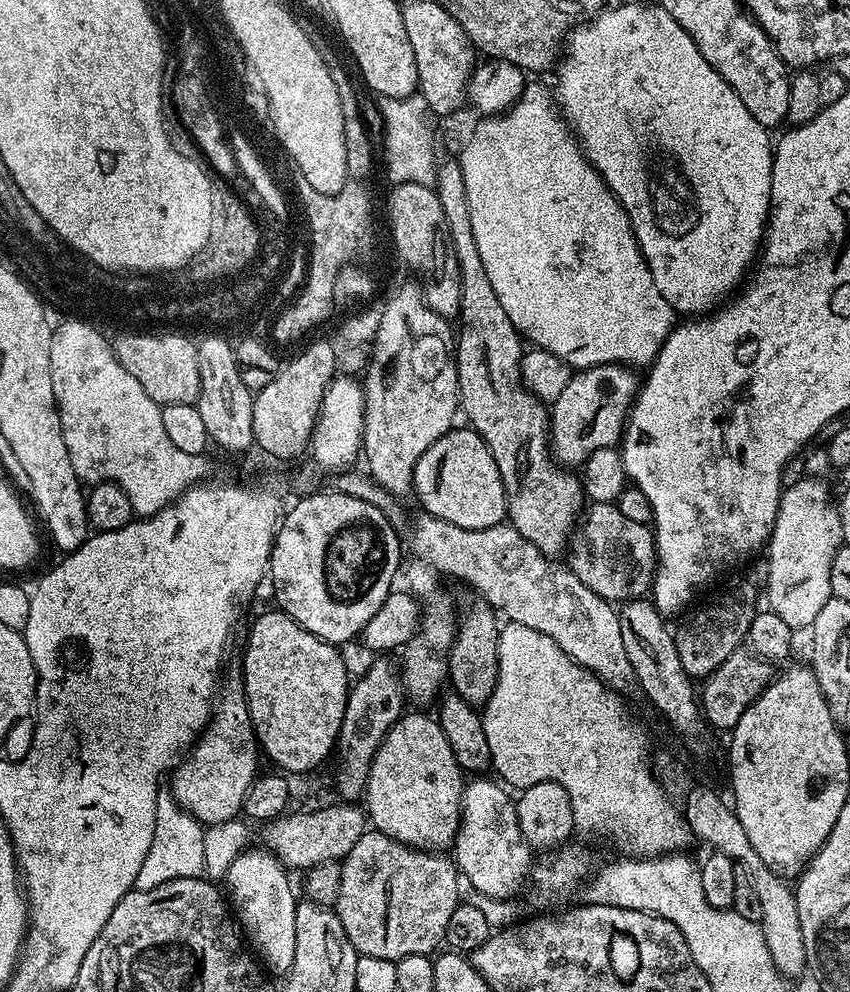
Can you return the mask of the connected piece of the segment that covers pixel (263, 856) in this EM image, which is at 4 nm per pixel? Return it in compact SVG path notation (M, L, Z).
M252 846L237 854L226 877L231 911L251 951L259 957L263 967L269 973L286 974L290 966L294 966L294 946L296 945L294 922L298 896L292 893L292 884L288 881L287 875L289 876L289 873L273 852L260 846L257 848Z

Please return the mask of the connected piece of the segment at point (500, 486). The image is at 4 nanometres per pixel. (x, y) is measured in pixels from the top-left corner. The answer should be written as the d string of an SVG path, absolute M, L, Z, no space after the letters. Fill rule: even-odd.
M453 427L422 458L418 458L416 469L412 475L414 496L420 499L420 508L431 516L442 518L446 522L454 522L454 526L462 526L466 530L486 530L495 524L505 523L508 511L508 499L504 493L504 479L498 470L498 462L494 462L494 454L486 446L486 442L471 427Z

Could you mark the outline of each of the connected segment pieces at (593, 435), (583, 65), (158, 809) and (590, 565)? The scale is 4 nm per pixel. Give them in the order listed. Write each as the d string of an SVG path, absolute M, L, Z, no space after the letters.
M599 364L577 371L576 377L560 388L558 398L550 404L550 451L557 461L576 466L595 448L621 443L626 417L638 391L638 376L636 380L632 372L623 364Z
M655 3L652 4L620 4L617 8L608 6L583 26L572 29L566 44L568 57L565 60L563 57L555 69L557 72L554 96L558 101L558 111L563 116L564 123L571 128L572 135L580 141L584 155L595 166L598 174L626 210L632 232L636 236L636 241L640 243L640 253L644 255L658 290L662 290L662 298L670 302L673 313L704 314L715 309L745 279L750 265L761 251L768 222L768 210L772 207L770 186L772 185L774 140L768 137L771 136L769 129L762 127L752 117L750 110L742 106L742 98L734 94L734 90L714 70L714 66L710 66L706 58L702 58L698 46L694 46L690 36L674 22L674 18L670 18L670 14L666 14L664 8Z
M162 786L155 799L155 830L150 851L139 870L136 888L154 889L176 877L203 877L205 875L205 829L173 797L171 789Z
M593 503L587 509L578 531L571 537L571 552L572 573L594 594L603 596L609 602L627 601L633 595L632 587L635 584L647 585L656 567L653 529L648 524L626 518L615 503Z

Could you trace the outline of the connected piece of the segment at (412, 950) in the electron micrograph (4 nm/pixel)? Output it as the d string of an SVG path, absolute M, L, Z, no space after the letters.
M375 830L364 831L353 849L342 859L342 886L338 889L334 905L335 914L342 922L342 930L346 930L346 938L350 938L359 955L397 961L410 954L426 956L435 953L445 943L450 914L454 914L462 900L462 880L455 863L444 856L447 855L436 850L412 848Z

